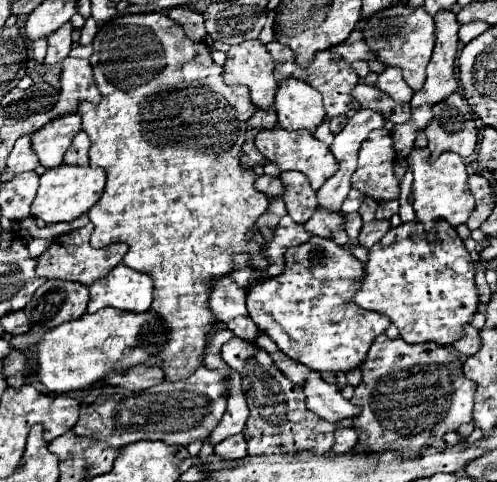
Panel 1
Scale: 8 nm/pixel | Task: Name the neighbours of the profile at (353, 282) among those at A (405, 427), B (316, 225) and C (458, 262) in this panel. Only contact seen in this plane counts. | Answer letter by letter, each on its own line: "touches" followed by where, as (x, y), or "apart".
A: touches (370, 347)
B: touches (329, 240)
C: touches (363, 307)

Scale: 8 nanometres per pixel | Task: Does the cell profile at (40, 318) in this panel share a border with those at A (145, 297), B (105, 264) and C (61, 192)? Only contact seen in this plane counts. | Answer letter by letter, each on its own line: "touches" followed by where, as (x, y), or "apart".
A: touches (88, 299)
B: touches (68, 280)
C: apart

